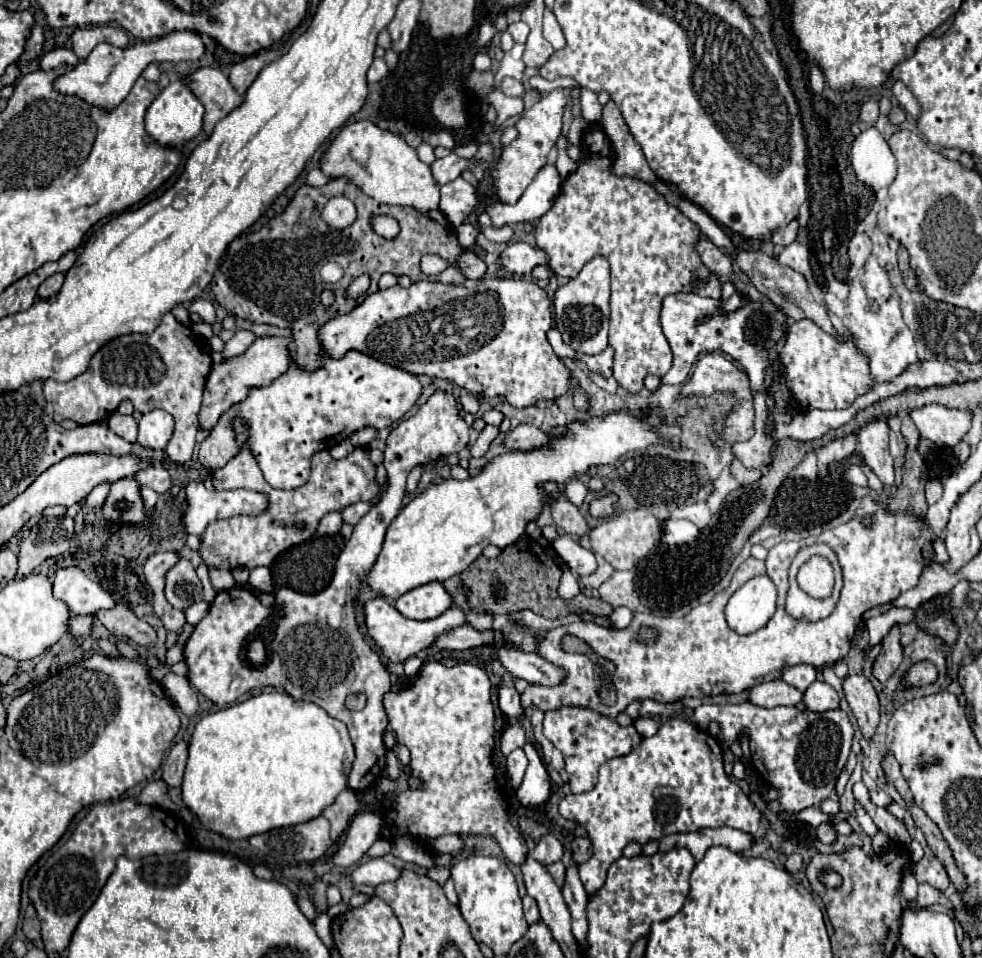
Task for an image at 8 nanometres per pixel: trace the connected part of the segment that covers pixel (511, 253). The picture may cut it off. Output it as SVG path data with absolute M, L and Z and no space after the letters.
M526 241L510 243L502 253L502 267L508 273L530 277L530 273L538 265L548 265L548 255L540 247L534 247Z

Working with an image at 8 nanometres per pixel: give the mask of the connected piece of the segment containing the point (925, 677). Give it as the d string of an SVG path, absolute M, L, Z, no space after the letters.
M920 661L914 663L902 677L902 687L928 687L936 683L938 679L938 669L930 661Z

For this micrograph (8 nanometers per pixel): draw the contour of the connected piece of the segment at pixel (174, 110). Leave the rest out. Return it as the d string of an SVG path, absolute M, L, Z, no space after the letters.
M180 77L172 83L168 83L168 87L164 87L160 91L160 95L148 107L148 111L146 111L146 131L158 143L178 147L178 145L190 141L192 137L196 137L202 131L202 115L204 115L202 103L194 97L194 93L186 85L186 81Z

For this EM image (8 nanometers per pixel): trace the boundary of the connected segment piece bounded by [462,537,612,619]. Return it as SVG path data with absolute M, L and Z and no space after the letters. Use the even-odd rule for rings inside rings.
M530 537L520 539L518 543L502 549L502 553L496 559L488 559L480 555L464 573L464 585L468 587L470 595L470 607L472 611L490 611L490 613L512 613L512 611L522 611L530 609L536 615L542 615L546 619L558 619L566 617L570 613L594 613L602 617L612 615L610 603L594 597L574 597L570 601L564 601L558 595L558 583L560 583L562 571L560 567L546 555L546 551L540 547L540 543L532 541ZM502 585L506 589L506 597L498 599L496 587Z

